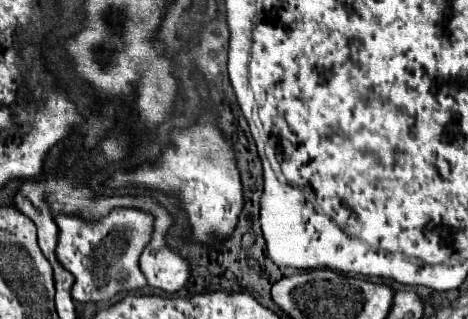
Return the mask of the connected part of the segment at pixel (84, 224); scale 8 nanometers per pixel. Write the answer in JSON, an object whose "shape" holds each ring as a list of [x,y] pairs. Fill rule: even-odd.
{"shape":[[[118,207],[100,219],[70,217],[56,211],[52,211],[52,217],[58,225],[56,257],[60,265],[74,277],[70,289],[74,301],[106,303],[122,291],[136,291],[146,285],[146,277],[140,271],[138,259],[152,239],[152,213],[142,209]]]}

